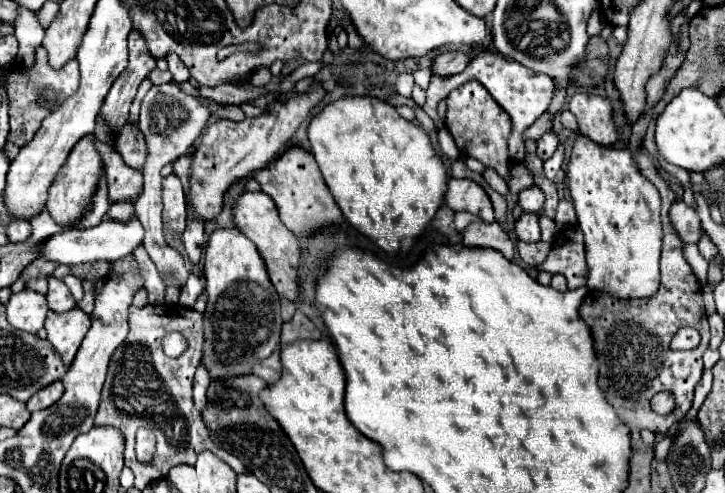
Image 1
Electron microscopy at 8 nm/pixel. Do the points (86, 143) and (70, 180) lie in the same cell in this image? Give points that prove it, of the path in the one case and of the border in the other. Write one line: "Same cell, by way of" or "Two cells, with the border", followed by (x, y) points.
Same cell, by way of (84, 162)

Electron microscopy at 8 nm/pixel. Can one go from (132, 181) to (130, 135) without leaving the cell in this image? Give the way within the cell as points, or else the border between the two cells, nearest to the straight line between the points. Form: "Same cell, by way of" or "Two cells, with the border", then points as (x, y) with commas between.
Two cells, with the border (112, 147), (116, 153), (122, 156), (126, 165), (133, 167), (136, 171), (143, 172)

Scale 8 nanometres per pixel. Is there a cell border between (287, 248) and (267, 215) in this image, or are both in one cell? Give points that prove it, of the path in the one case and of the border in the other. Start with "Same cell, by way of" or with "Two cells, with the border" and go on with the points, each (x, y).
Same cell, by way of (280, 232)

